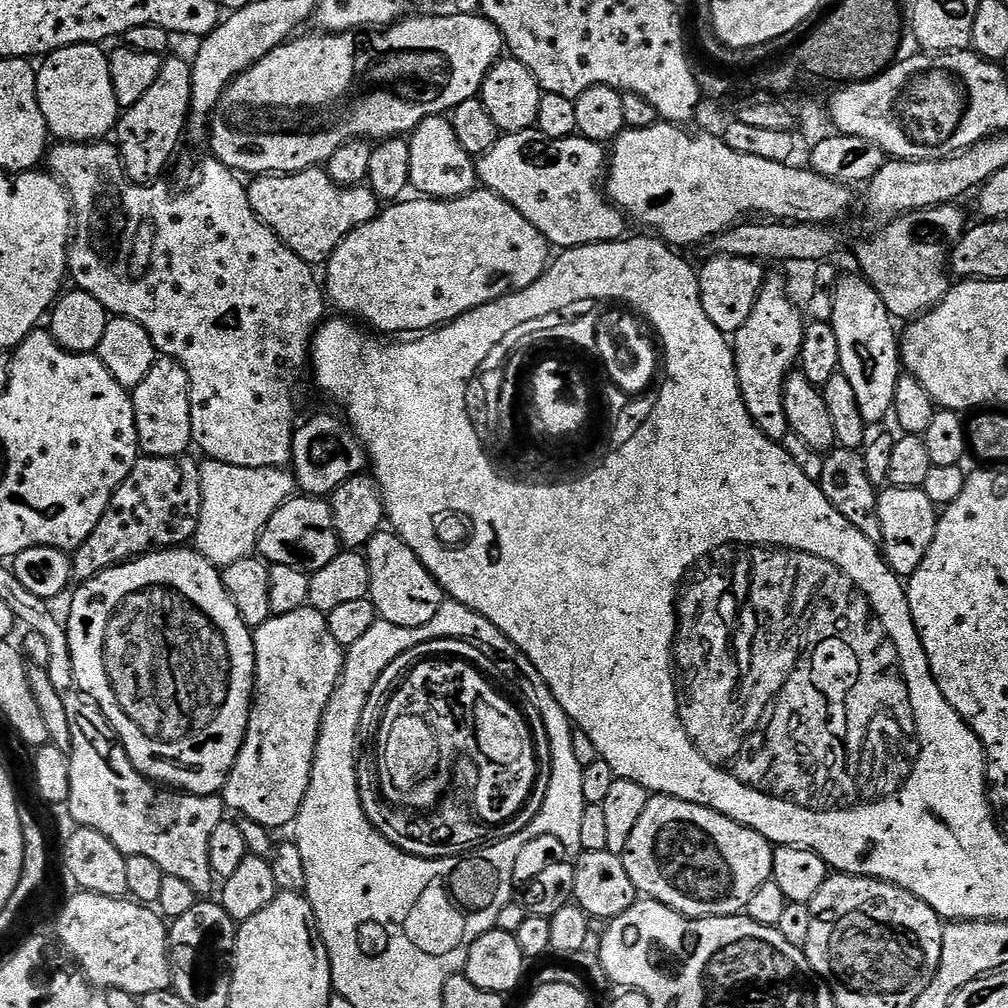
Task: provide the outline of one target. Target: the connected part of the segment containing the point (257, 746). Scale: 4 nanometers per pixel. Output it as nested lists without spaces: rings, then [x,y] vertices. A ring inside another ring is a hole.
[[[307,606],[293,610],[290,614],[272,615],[262,626],[254,629],[252,645],[256,655],[252,709],[248,715],[248,729],[240,753],[223,786],[222,799],[231,811],[233,808],[237,812],[237,817],[258,822],[269,830],[277,830],[276,828],[284,828],[287,824],[289,827],[295,821],[306,798],[314,750],[318,746],[318,734],[322,726],[322,714],[344,669],[345,649],[334,642],[327,615]]]

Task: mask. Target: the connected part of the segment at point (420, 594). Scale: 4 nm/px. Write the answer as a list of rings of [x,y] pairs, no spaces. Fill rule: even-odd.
[[[391,530],[378,531],[362,551],[370,566],[368,599],[376,608],[379,619],[394,622],[394,626],[417,628],[426,626],[426,622],[438,614],[446,599],[440,583],[433,578],[430,570],[426,570],[426,566],[422,566],[418,554],[414,554],[400,536]]]

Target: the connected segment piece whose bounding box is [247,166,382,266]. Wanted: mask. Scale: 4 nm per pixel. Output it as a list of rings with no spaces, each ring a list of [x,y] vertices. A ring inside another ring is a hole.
[[[320,166],[307,168],[295,173],[260,174],[247,185],[251,209],[288,248],[294,250],[303,261],[313,266],[327,263],[334,250],[358,226],[366,226],[382,211],[381,201],[376,199],[367,186],[344,188],[329,178],[327,171]]]

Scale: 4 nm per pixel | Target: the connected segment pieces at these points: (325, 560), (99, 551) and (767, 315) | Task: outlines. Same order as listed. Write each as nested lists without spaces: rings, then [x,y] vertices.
[[[303,494],[293,496],[278,510],[274,510],[274,518],[266,522],[258,545],[259,555],[269,565],[294,566],[294,570],[309,574],[322,570],[322,566],[326,566],[341,551],[331,503],[324,498]]]
[[[144,456],[137,459],[135,467],[123,480],[122,486],[112,495],[110,506],[99,520],[98,526],[94,528],[89,538],[86,538],[86,542],[73,551],[72,577],[77,583],[92,580],[106,569],[135,559],[137,556],[181,547],[195,537],[201,514],[201,478],[197,461],[188,459],[186,456],[170,459]]]
[[[769,275],[760,291],[758,302],[746,318],[746,322],[734,334],[734,351],[736,353],[736,373],[742,390],[742,398],[746,402],[746,410],[750,410],[750,418],[772,440],[780,442],[789,435],[788,419],[784,409],[784,381],[792,375],[800,359],[802,338],[804,337],[805,323],[800,322],[801,314],[795,304],[787,296],[787,286],[783,275]]]

